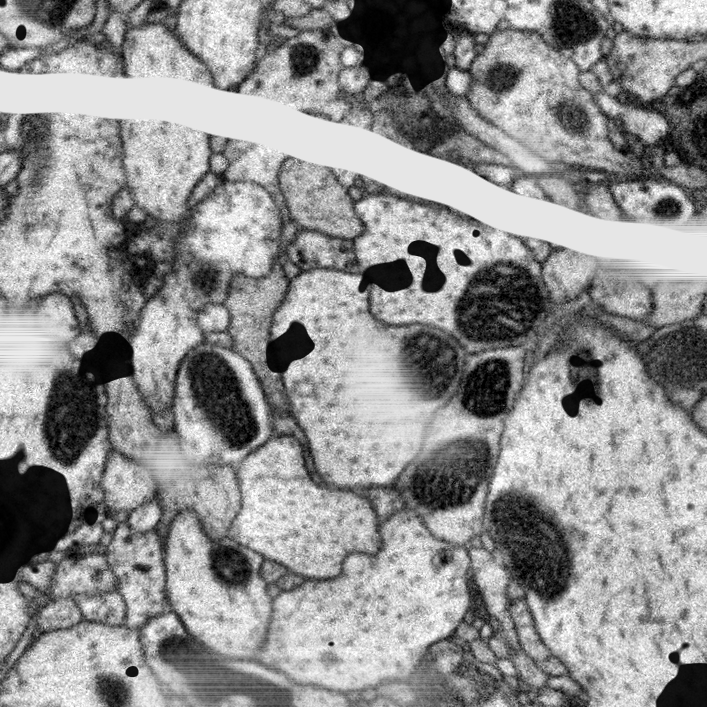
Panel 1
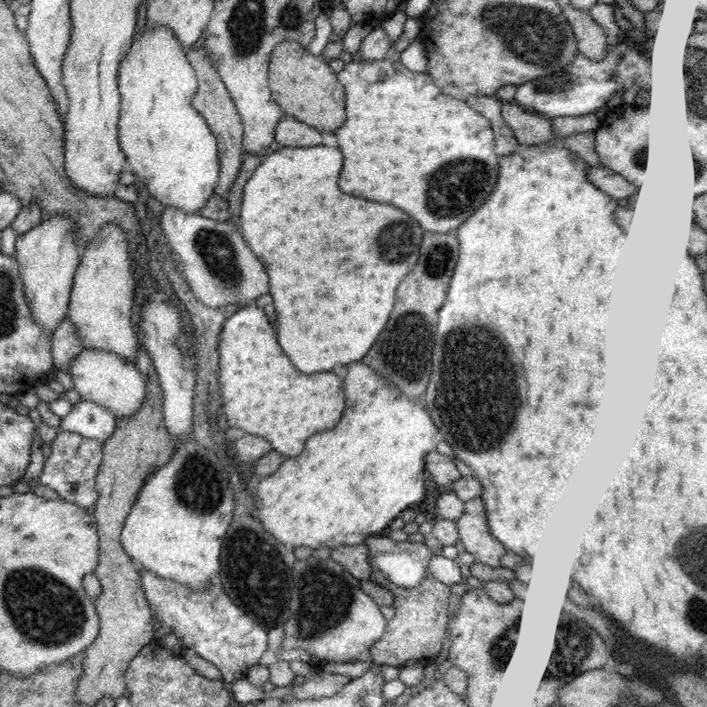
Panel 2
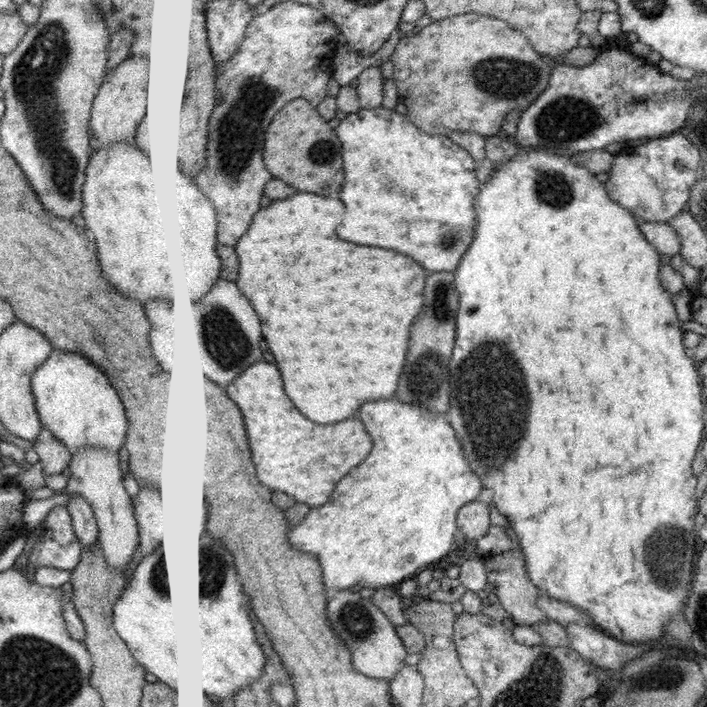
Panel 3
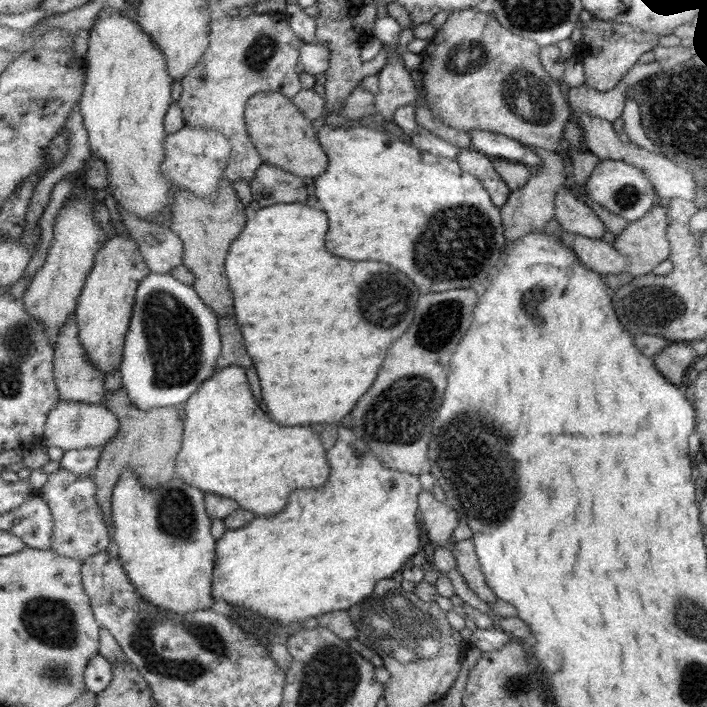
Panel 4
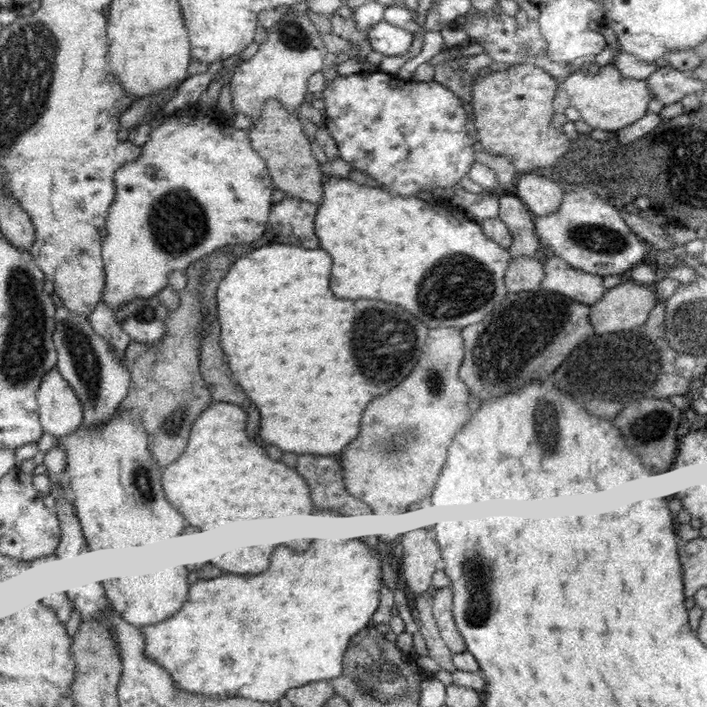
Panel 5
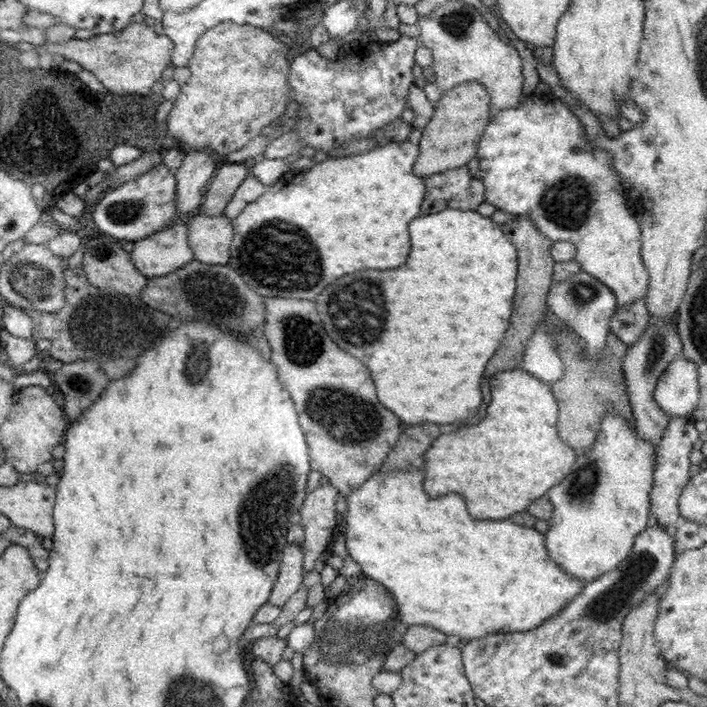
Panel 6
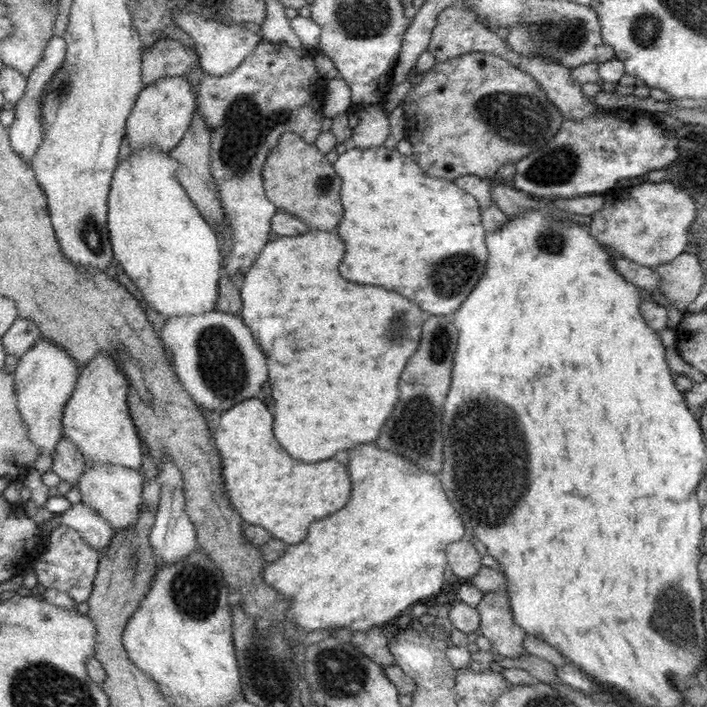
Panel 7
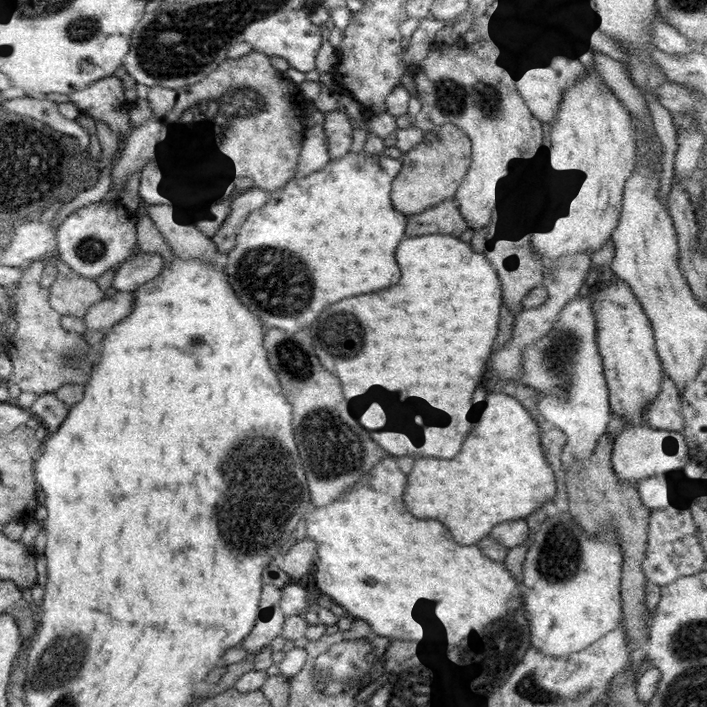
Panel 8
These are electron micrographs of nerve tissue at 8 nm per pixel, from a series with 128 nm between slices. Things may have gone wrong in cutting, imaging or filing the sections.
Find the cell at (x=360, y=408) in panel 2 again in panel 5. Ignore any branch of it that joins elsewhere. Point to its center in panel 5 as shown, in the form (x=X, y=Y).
(x=257, y=638)

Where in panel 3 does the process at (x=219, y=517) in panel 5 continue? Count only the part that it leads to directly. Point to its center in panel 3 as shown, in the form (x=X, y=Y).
(x=306, y=461)

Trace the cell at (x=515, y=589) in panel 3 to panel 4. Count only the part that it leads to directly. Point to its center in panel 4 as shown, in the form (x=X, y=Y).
(x=467, y=562)

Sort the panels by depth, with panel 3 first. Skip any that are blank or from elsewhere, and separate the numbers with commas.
3, 7, 2, 8, 4, 1, 6, 5

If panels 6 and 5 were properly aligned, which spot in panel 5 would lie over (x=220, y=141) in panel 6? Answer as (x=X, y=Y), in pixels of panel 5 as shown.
(x=523, y=174)

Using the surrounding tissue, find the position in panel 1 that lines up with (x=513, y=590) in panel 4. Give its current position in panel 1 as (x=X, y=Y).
(x=574, y=649)

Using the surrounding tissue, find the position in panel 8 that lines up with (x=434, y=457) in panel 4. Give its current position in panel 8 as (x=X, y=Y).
(x=303, y=497)

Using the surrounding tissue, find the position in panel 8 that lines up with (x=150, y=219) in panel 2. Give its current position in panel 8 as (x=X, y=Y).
(x=587, y=305)

